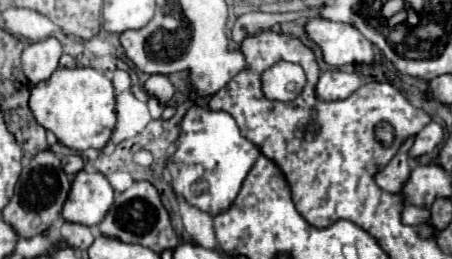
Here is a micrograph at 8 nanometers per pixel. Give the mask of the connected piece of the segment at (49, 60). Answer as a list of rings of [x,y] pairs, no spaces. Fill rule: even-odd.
[[[54,37],[32,43],[22,53],[22,71],[32,85],[38,85],[58,69],[60,55],[62,55],[62,45]]]

